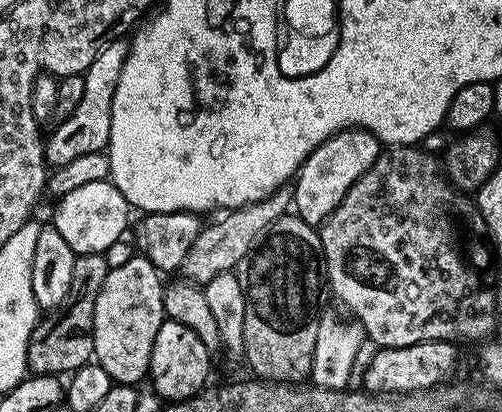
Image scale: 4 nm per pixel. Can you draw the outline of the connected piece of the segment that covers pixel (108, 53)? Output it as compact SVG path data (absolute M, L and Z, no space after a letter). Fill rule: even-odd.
M115 38L103 46L96 58L92 58L92 66L88 66L84 73L84 94L80 97L76 110L72 110L66 120L58 120L54 133L45 137L47 165L63 168L68 162L72 162L72 158L101 152L109 145L112 130L112 94L116 94L116 82L120 82L120 70L124 70L124 62L129 52L129 43L125 39Z

